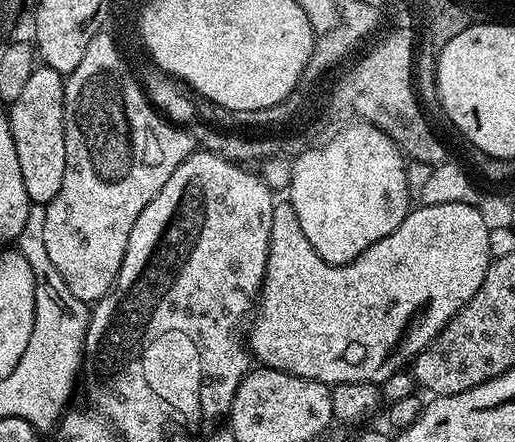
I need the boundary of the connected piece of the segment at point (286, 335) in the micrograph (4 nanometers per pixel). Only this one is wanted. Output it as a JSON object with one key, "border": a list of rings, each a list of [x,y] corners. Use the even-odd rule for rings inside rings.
{"border":[[[463,201],[460,202],[446,202],[443,205],[426,205],[411,207],[410,212],[404,218],[404,222],[400,222],[400,226],[396,230],[392,230],[392,234],[388,234],[388,238],[380,238],[380,242],[376,242],[372,246],[368,246],[368,250],[364,250],[364,254],[357,256],[352,262],[347,264],[329,264],[324,262],[324,258],[320,258],[320,254],[316,254],[316,250],[312,246],[312,242],[308,242],[308,237],[304,235],[304,230],[300,226],[300,218],[296,218],[296,210],[289,204],[289,202],[275,203],[272,210],[272,238],[268,242],[268,266],[266,267],[266,279],[262,281],[262,291],[256,301],[256,311],[252,316],[252,323],[248,328],[248,347],[252,353],[253,359],[257,361],[259,365],[275,368],[276,370],[284,370],[288,374],[296,374],[300,378],[312,378],[316,382],[324,382],[331,386],[335,384],[343,384],[344,382],[372,382],[381,386],[392,374],[396,374],[403,367],[405,362],[412,362],[420,353],[426,348],[429,348],[430,343],[440,335],[444,329],[446,329],[446,323],[457,314],[457,312],[470,301],[472,294],[476,294],[476,290],[480,290],[480,286],[484,282],[484,274],[488,274],[488,266],[490,265],[492,255],[489,248],[489,234],[491,231],[491,225],[486,225],[486,220],[482,217],[481,207],[473,204],[466,204]]]}

